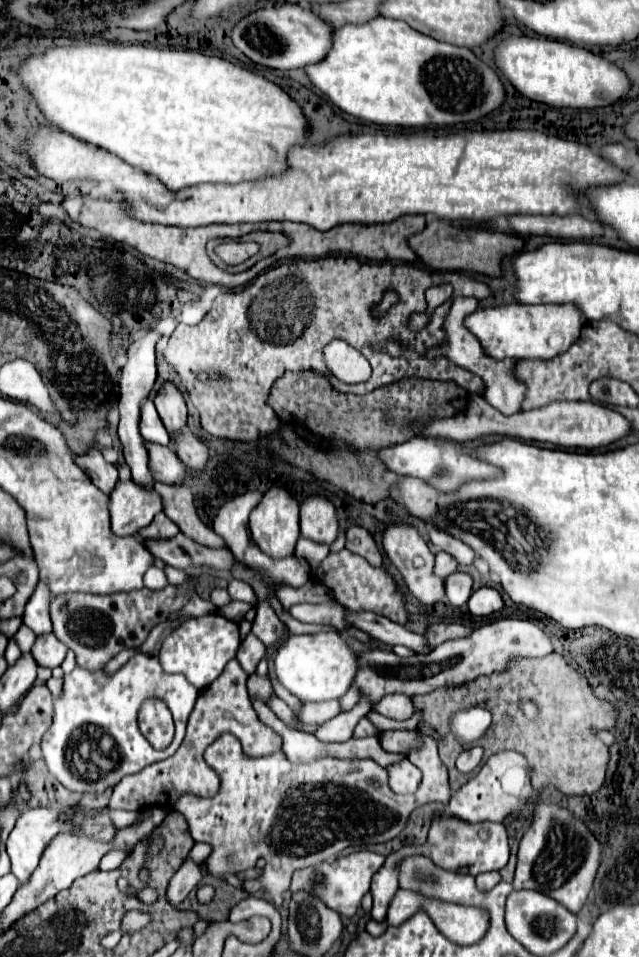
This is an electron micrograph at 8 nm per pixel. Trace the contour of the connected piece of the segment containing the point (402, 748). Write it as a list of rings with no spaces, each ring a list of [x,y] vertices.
[[[386,731],[380,739],[380,745],[384,751],[410,755],[410,751],[422,745],[422,739],[416,731]]]

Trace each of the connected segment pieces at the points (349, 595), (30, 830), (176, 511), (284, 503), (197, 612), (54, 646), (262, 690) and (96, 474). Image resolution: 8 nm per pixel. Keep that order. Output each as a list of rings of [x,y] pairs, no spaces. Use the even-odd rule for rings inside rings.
[[[342,549],[338,553],[330,553],[314,571],[314,577],[318,575],[318,581],[322,581],[332,593],[338,603],[342,603],[350,611],[372,611],[382,617],[388,617],[394,623],[406,625],[408,623],[408,609],[406,599],[402,593],[402,587],[396,585],[390,573],[386,573],[382,567],[372,567],[364,557],[358,557],[350,553],[348,549]]]
[[[26,809],[20,819],[16,821],[16,827],[12,829],[10,837],[8,837],[8,855],[10,855],[10,861],[12,861],[12,873],[16,875],[16,879],[20,883],[24,883],[30,873],[38,867],[38,861],[40,861],[40,855],[44,851],[44,847],[50,843],[50,839],[54,835],[58,835],[66,825],[62,823],[62,815],[54,809]]]
[[[156,481],[154,489],[164,501],[164,513],[180,527],[184,535],[206,547],[224,547],[224,541],[212,529],[208,529],[196,515],[194,499],[186,485],[166,485]]]
[[[270,487],[260,499],[258,507],[250,513],[250,533],[256,545],[270,557],[286,557],[294,553],[296,541],[300,537],[298,527],[298,501],[282,487]]]
[[[192,595],[190,603],[188,603],[188,605],[186,605],[182,611],[178,611],[176,615],[172,615],[170,619],[178,619],[178,617],[182,617],[182,615],[202,617],[202,615],[208,615],[208,613],[218,613],[218,607],[216,607],[216,605],[212,605],[210,601],[204,601],[204,599],[200,599],[198,595]]]
[[[46,633],[46,635],[38,635],[36,637],[36,643],[32,647],[32,655],[36,659],[38,665],[42,667],[58,667],[64,657],[66,657],[66,651],[68,647],[60,643],[60,639],[56,639],[54,633]]]
[[[250,675],[250,679],[248,679],[248,691],[250,691],[250,695],[256,695],[262,701],[266,701],[268,695],[272,693],[270,679],[268,677],[258,677],[258,675]]]
[[[90,447],[86,453],[76,455],[74,457],[78,461],[78,467],[82,467],[82,471],[86,471],[86,475],[90,477],[90,481],[102,491],[102,493],[110,493],[118,481],[118,471],[114,465],[106,463],[102,453],[94,447]]]

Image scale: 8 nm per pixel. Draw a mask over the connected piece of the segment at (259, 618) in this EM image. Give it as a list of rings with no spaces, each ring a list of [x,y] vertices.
[[[258,603],[256,605],[256,619],[252,623],[252,633],[254,633],[266,647],[272,645],[280,645],[284,635],[286,635],[286,627],[284,623],[278,619],[278,615],[270,609],[268,603]]]

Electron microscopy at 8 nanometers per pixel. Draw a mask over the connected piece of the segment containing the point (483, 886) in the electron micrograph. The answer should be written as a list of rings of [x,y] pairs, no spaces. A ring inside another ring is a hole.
[[[490,871],[490,873],[478,873],[476,875],[476,887],[478,891],[490,891],[492,887],[496,887],[500,883],[500,873],[498,871]]]

